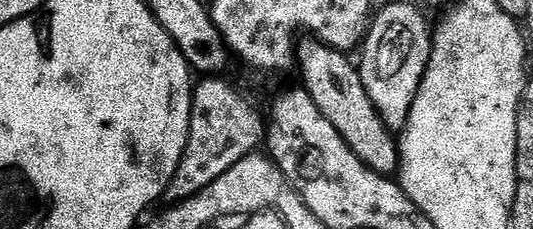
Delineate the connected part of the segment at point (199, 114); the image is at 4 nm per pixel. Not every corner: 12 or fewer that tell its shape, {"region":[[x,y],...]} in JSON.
{"region":[[224,76],[196,82],[170,206],[262,148],[267,121]]}

